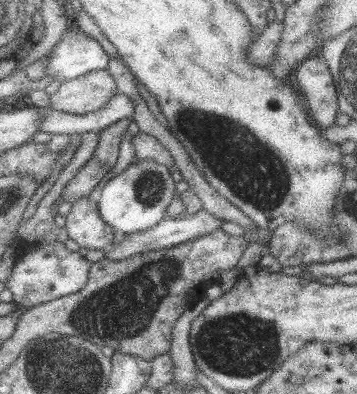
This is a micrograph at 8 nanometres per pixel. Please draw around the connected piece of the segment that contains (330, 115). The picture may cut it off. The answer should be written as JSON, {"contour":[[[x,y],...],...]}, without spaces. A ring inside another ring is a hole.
{"contour":[[[316,56],[308,57],[294,70],[296,83],[310,119],[319,128],[332,127],[338,115],[338,92],[328,65]]]}

